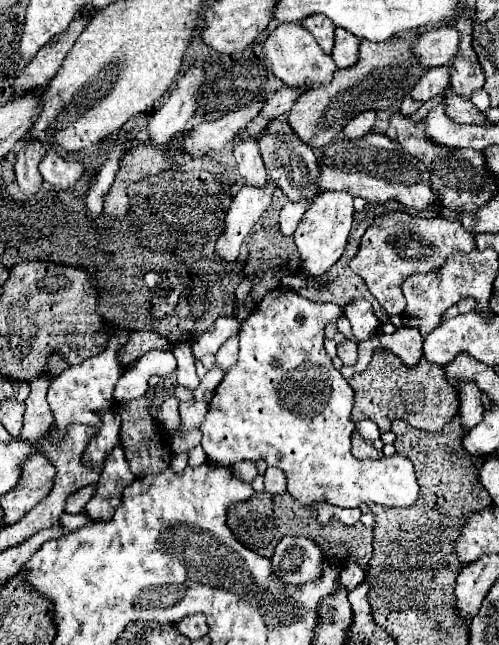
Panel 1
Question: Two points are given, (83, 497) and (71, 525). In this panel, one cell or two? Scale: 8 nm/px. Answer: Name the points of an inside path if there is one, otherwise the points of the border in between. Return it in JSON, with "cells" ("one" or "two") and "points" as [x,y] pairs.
{"cells":"two","points":[[65,511],[68,514],[74,515],[84,513]]}

